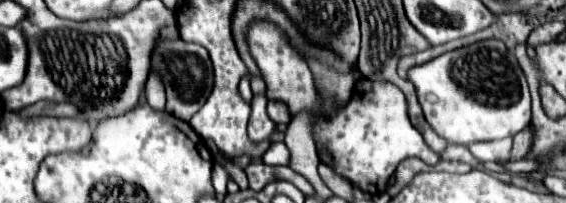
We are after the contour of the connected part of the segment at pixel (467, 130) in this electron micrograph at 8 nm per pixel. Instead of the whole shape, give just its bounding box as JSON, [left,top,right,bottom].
[407,40,531,146]

